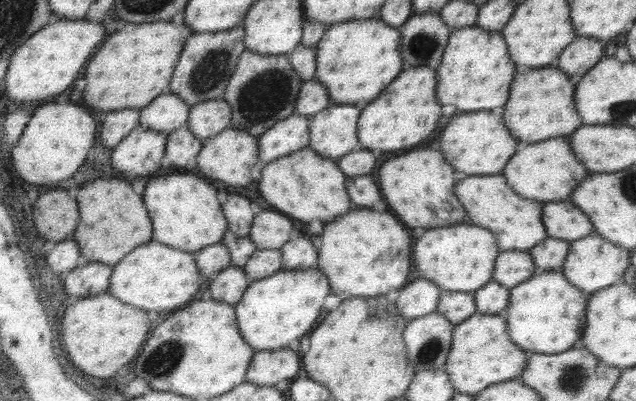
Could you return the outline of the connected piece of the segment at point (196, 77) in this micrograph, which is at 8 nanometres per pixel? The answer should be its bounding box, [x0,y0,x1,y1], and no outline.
[164,24,245,106]

